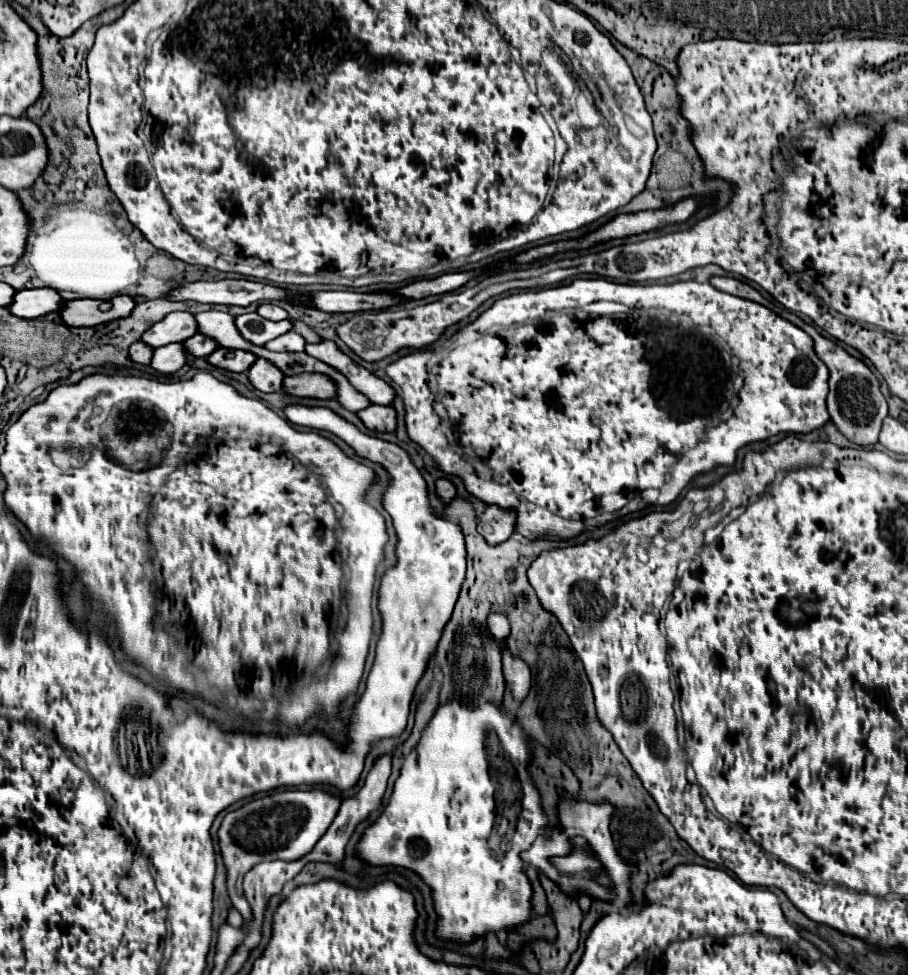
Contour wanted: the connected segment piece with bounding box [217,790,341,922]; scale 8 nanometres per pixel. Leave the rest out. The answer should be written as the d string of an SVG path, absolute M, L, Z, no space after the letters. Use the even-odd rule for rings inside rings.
M283 790L251 800L241 808L225 814L217 836L221 858L227 870L227 892L233 906L243 914L245 922L251 914L247 900L243 900L243 874L265 860L297 860L299 856L311 852L319 836L323 836L335 818L339 804L341 800L337 796L331 796L323 790Z

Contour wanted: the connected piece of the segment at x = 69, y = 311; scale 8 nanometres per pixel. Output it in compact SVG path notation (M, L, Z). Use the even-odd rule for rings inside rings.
M121 294L111 300L69 300L61 316L67 326L97 326L103 322L111 322L115 318L125 318L135 308L131 296Z

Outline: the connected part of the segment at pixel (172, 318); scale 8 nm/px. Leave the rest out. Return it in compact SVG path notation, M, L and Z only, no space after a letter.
M171 312L163 320L155 322L145 334L143 342L151 344L153 348L165 346L169 342L185 342L199 330L199 324L191 312Z

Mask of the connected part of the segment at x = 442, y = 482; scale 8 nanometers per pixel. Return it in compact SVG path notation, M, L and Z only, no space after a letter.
M439 478L437 480L437 494L445 500L445 502L449 502L453 496L455 496L455 484L449 480L449 478Z

